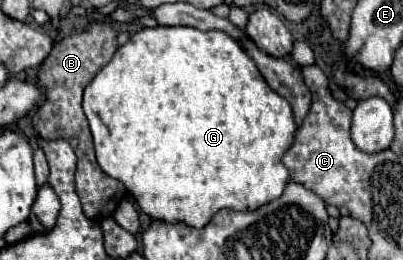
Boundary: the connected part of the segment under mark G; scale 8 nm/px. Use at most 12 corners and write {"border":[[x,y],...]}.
{"border":[[141,29],[83,93],[99,167],[203,229],[289,183],[291,105],[221,31]]}

